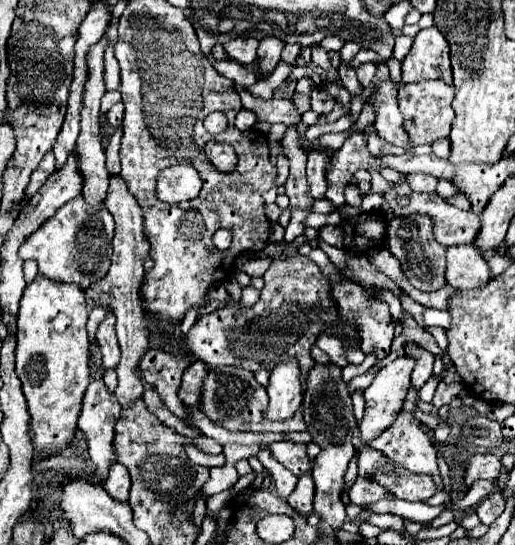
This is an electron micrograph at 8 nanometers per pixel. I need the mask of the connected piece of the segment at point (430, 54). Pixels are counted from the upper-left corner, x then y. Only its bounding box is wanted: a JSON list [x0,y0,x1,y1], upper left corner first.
[402,26,452,84]

